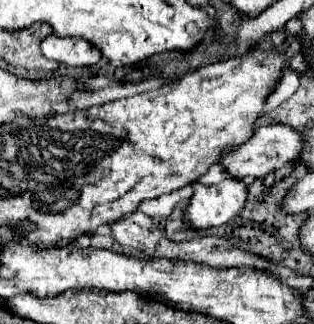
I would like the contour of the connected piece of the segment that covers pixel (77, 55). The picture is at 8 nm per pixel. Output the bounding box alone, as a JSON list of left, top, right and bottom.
[41,35,101,65]

